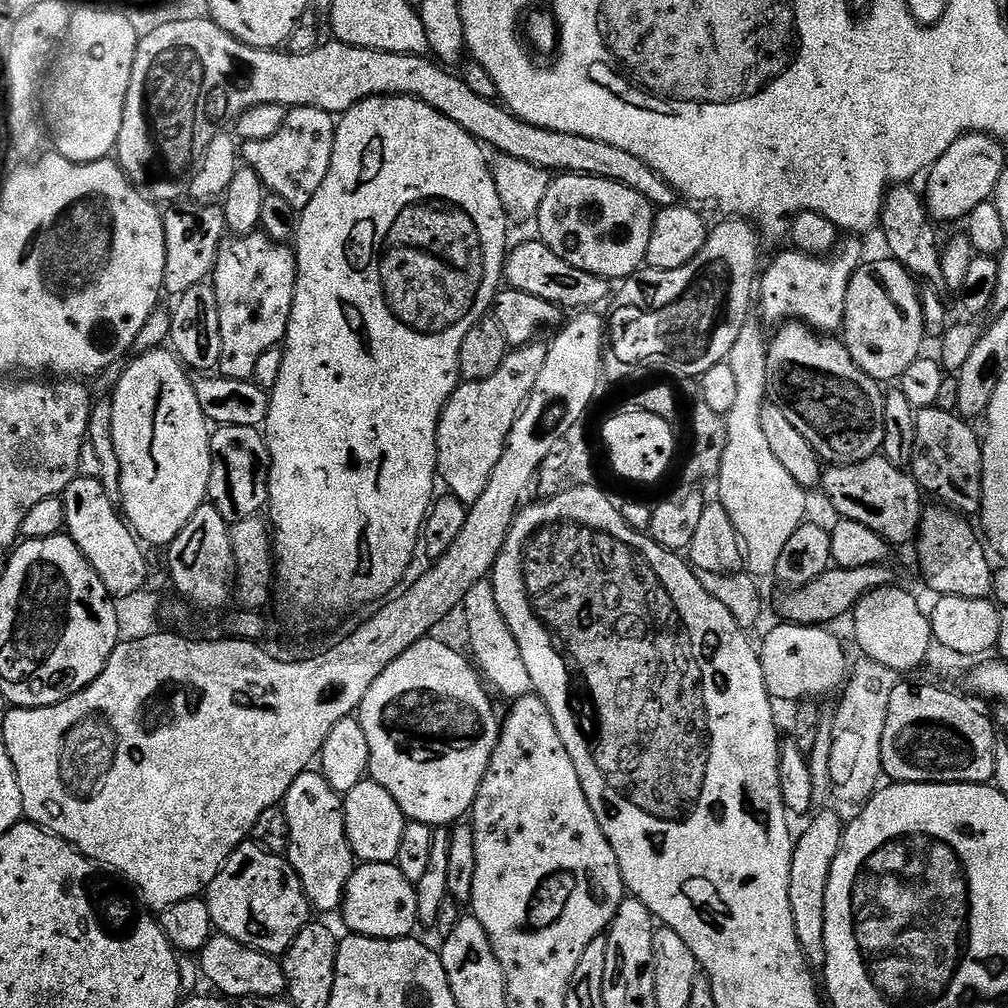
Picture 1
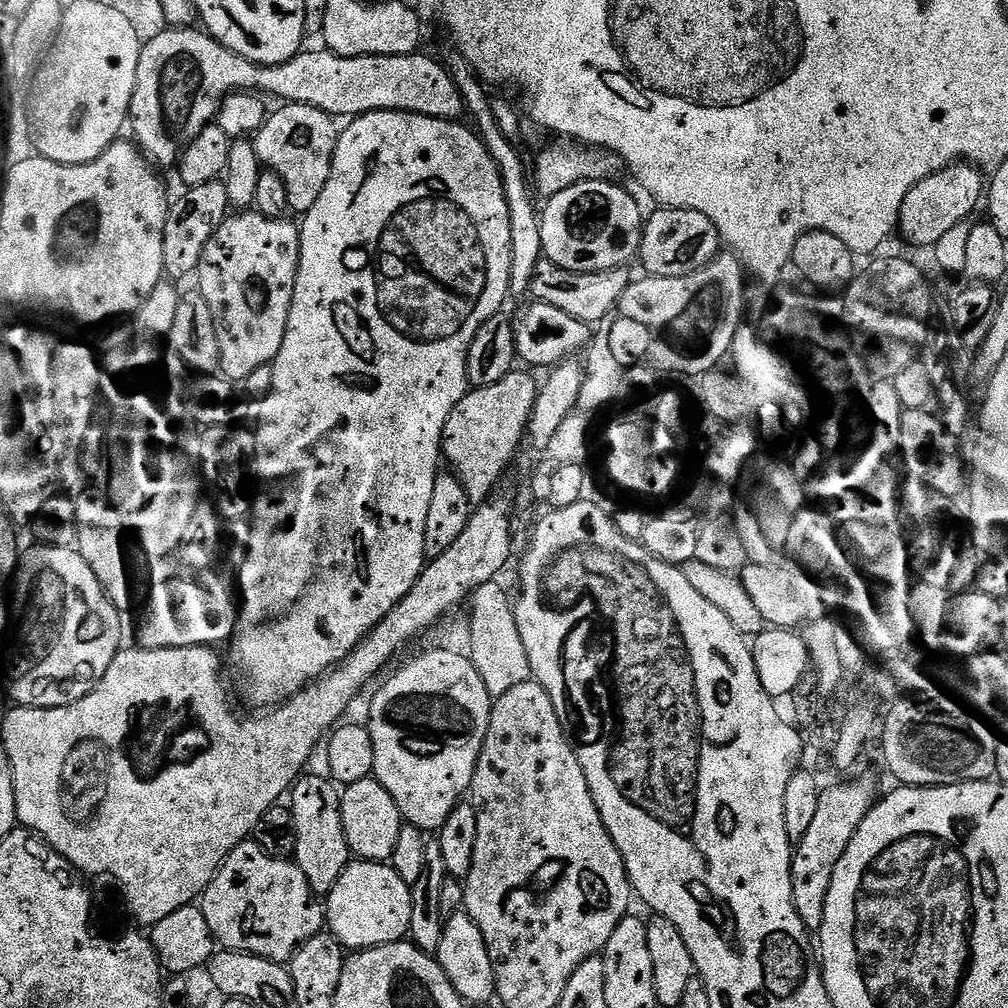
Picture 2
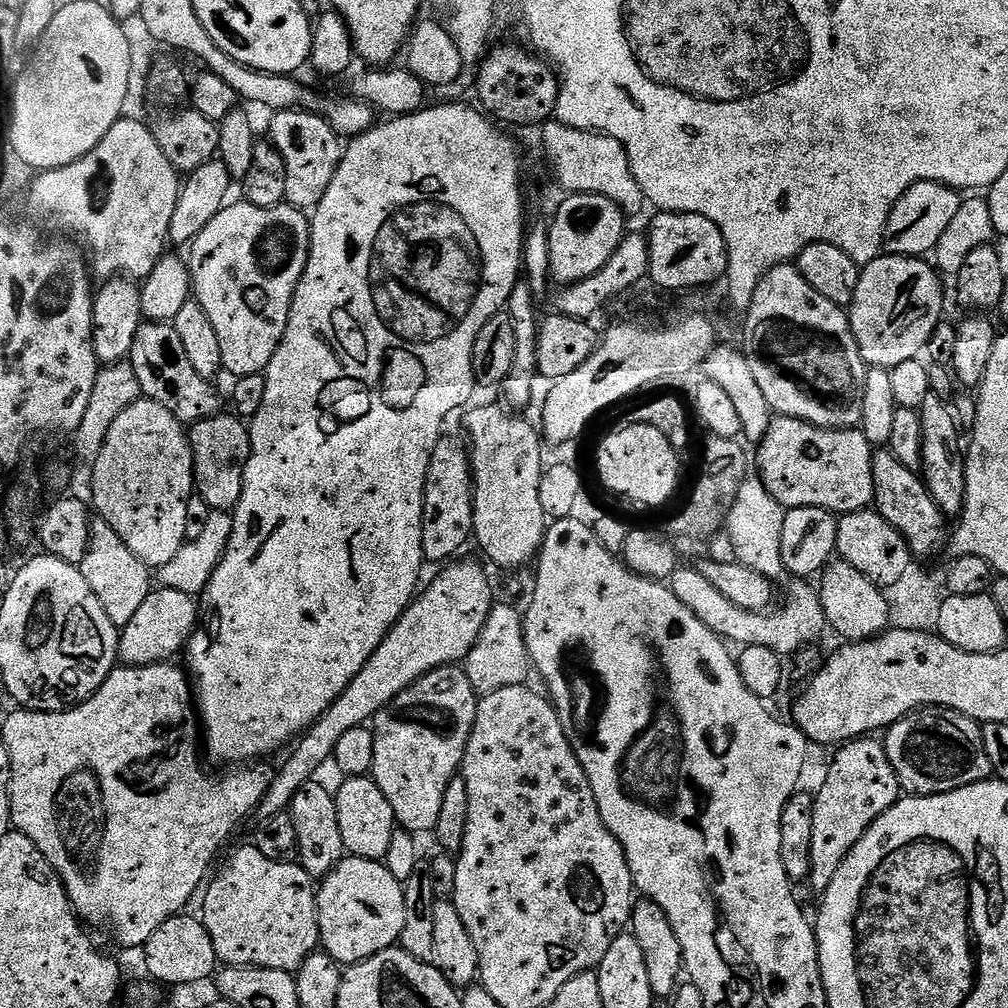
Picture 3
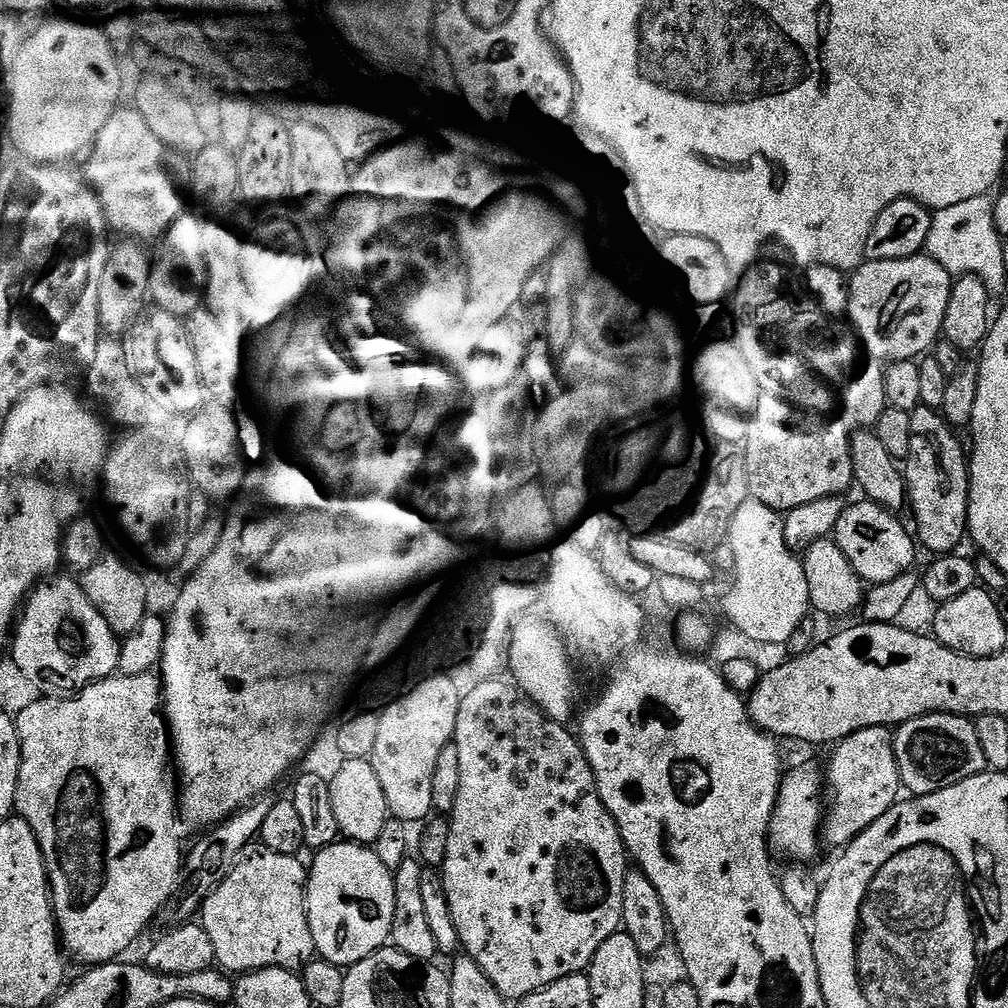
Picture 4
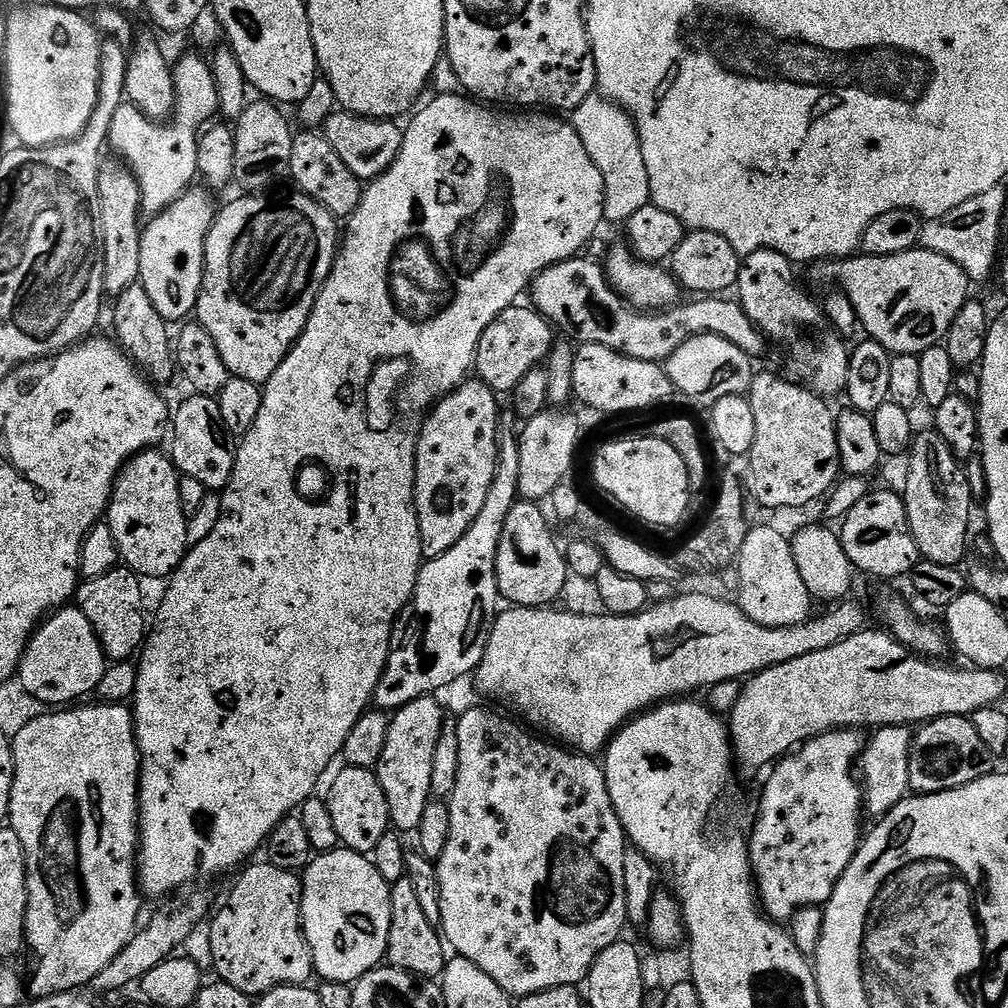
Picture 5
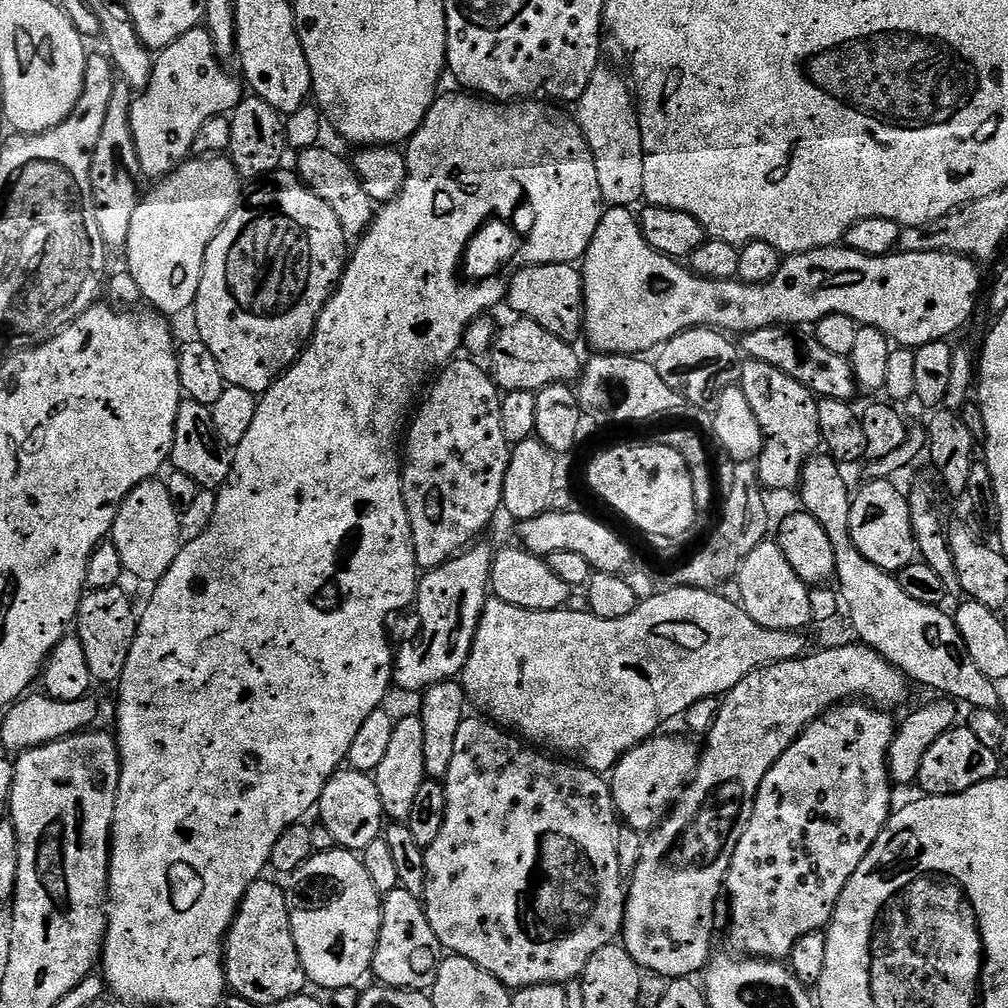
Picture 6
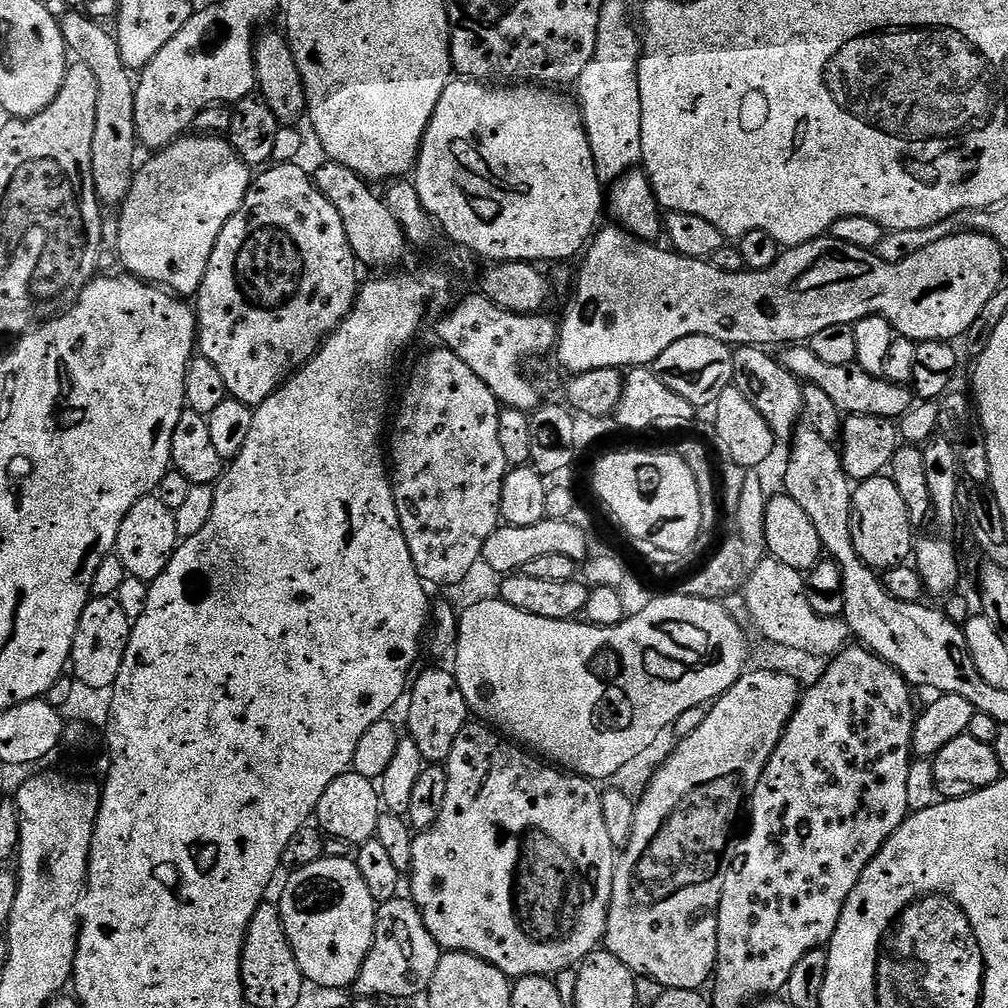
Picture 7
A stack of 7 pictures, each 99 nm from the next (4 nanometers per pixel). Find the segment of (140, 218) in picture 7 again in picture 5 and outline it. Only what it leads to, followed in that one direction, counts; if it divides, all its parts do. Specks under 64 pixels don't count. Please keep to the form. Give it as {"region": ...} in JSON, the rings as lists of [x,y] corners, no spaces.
{"region":[[[196,191],[185,192],[169,208],[155,213],[140,233],[141,272],[138,283],[145,288],[155,310],[167,322],[184,322],[195,313],[204,281],[204,247],[218,208],[212,205],[207,191]]]}

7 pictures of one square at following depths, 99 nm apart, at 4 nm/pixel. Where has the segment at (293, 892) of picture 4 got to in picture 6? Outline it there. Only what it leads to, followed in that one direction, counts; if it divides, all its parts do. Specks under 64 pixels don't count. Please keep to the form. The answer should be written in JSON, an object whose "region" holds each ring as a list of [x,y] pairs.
{"region":[[[261,878],[254,881],[250,890],[246,890],[224,941],[224,975],[228,978],[229,989],[235,995],[250,998],[250,1002],[258,1002],[262,1006],[278,1006],[286,998],[301,995],[307,989],[304,987],[309,987],[310,981],[298,958],[298,946],[294,946],[288,898],[281,885],[279,888],[278,885],[271,884],[268,878]]]}

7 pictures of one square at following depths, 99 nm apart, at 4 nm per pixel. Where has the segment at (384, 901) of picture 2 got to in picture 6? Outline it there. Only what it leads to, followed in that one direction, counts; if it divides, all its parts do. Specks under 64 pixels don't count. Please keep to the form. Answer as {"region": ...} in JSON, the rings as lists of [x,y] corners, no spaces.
{"region":[[[337,846],[330,852],[317,852],[298,870],[287,877],[286,895],[290,926],[294,934],[294,946],[298,946],[298,958],[304,972],[313,985],[335,990],[340,987],[355,988],[359,980],[369,975],[376,943],[380,933],[380,902],[382,894],[370,882],[363,859],[355,852],[345,852]]]}

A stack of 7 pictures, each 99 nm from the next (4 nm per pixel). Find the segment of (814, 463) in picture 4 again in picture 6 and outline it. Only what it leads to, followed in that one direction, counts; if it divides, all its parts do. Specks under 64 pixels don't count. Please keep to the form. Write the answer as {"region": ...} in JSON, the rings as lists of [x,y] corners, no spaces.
{"region":[[[745,359],[740,366],[738,386],[746,394],[746,402],[750,402],[750,410],[758,418],[758,426],[762,426],[764,449],[758,461],[760,483],[765,489],[777,488],[784,492],[787,488],[795,489],[804,472],[804,463],[817,455],[821,447],[820,427],[818,426],[818,400],[802,382],[790,378],[790,374],[782,374],[782,370],[774,370],[770,362],[758,362]]]}

